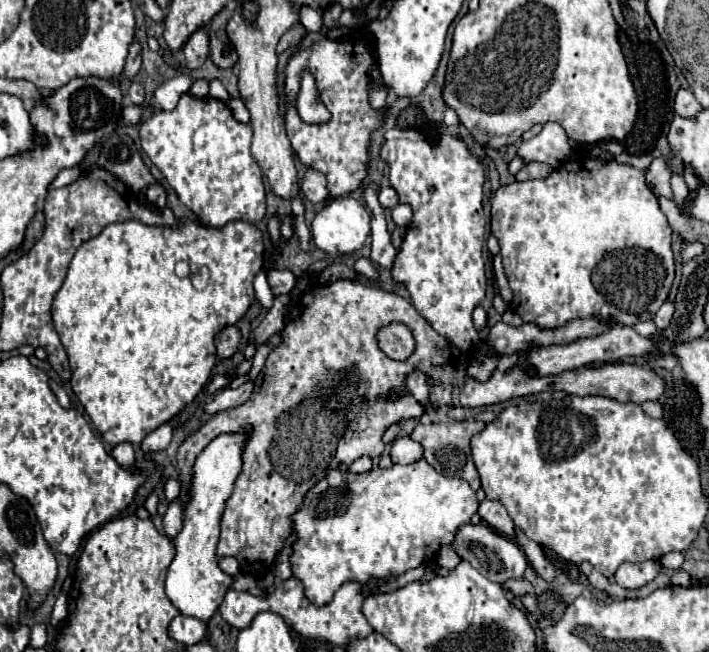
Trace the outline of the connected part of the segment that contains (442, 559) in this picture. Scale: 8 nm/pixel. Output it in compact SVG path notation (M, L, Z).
M442 545L442 547L440 547L440 553L436 553L436 563L438 563L440 567L454 569L454 567L460 563L460 557L456 555L456 551L454 551L450 545Z

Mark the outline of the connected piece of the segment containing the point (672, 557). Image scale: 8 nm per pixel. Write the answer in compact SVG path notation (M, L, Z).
M668 553L668 555L664 555L662 559L660 559L660 563L662 563L662 567L664 569L680 569L682 567L682 563L684 563L684 555L682 553Z

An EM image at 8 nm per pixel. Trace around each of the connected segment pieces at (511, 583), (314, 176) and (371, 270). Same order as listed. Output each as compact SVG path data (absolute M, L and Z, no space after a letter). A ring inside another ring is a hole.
M508 579L508 581L504 583L504 589L512 589L514 595L524 595L524 593L528 593L528 595L536 595L532 583L526 581L526 579Z
M308 169L306 171L306 175L304 175L302 183L300 183L300 189L302 189L306 201L314 203L314 205L324 203L324 199L328 197L326 177L320 171L316 171L316 169Z
M360 257L360 259L356 261L354 269L356 269L356 273L364 275L364 277L370 279L370 281L374 281L374 279L378 277L378 271L376 271L376 267L372 265L372 261L368 261L368 259L364 259L364 257Z

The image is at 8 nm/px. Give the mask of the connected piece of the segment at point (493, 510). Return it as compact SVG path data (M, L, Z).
M484 499L480 503L478 515L482 517L482 521L486 521L492 529L496 529L498 533L506 535L506 537L514 537L514 523L508 515L508 511L504 509L504 505L500 501L490 501Z

